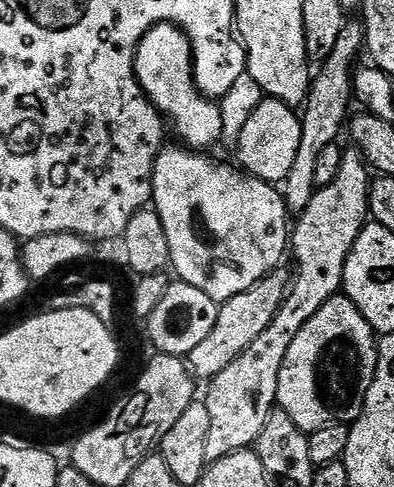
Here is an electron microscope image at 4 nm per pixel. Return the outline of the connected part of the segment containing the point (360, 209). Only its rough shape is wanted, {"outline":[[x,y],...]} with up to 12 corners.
{"outline":[[357,147],[291,229],[297,277],[271,327],[208,382],[210,462],[256,446],[287,351],[370,220]]}

